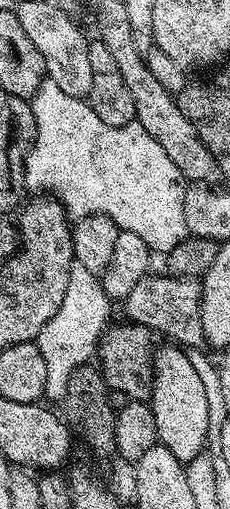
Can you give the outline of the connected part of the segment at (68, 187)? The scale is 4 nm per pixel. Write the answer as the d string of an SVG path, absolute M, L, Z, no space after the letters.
M45 81L30 99L36 132L22 158L25 191L50 192L64 206L69 219L84 218L87 214L105 214L119 230L142 236L149 250L167 256L183 238L189 237L184 212L185 179L162 149L162 144L135 121L125 126L102 124L91 106L82 98L66 96L58 84Z

